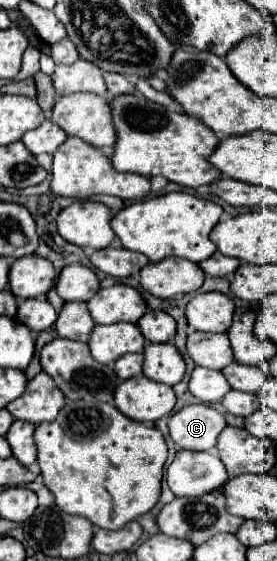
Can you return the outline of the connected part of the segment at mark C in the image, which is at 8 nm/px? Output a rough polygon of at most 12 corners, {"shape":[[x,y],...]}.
{"shape":[[205,404],[169,418],[183,450],[213,450],[225,416]]}

